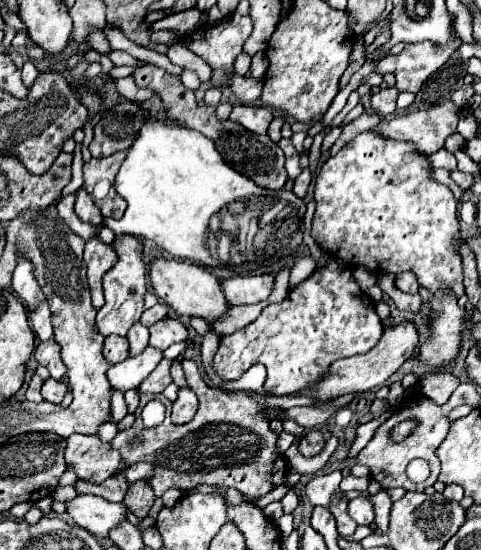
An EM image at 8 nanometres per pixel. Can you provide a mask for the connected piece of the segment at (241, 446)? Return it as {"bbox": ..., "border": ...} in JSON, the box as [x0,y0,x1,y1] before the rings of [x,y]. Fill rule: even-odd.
{"bbox":[110,359,286,497],"border":[[[184,359],[188,369],[188,387],[194,389],[200,407],[194,419],[186,425],[174,425],[170,421],[170,405],[164,395],[150,395],[140,393],[140,407],[136,409],[136,423],[120,431],[112,441],[110,447],[118,449],[122,455],[122,461],[130,467],[138,461],[154,463],[154,475],[146,479],[146,483],[152,487],[154,495],[160,497],[168,489],[180,489],[186,491],[190,487],[196,487],[200,483],[214,485],[214,487],[234,487],[242,491],[248,497],[260,497],[272,491],[274,487],[284,483],[286,477],[286,461],[276,449],[276,433],[270,433],[268,421],[262,417],[264,405],[256,401],[256,397],[242,393],[242,391],[224,391],[218,387],[208,387],[202,379],[202,373],[198,365],[190,359]],[[160,399],[168,411],[166,419],[152,427],[144,429],[142,425],[142,407],[152,401]],[[134,435],[142,435],[142,445],[138,449],[128,447],[128,439]]]}

